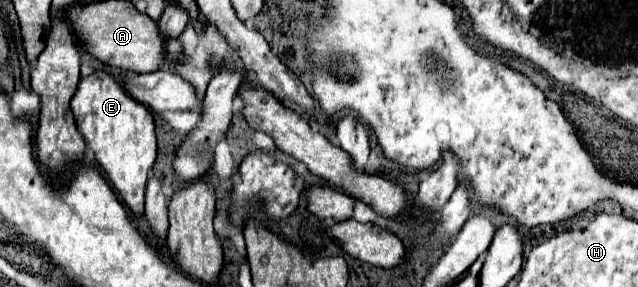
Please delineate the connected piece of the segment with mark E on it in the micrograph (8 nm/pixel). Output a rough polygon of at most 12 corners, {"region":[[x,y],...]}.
{"region":[[107,71],[83,77],[71,111],[121,199],[159,239],[167,197],[149,171],[155,121]]}

